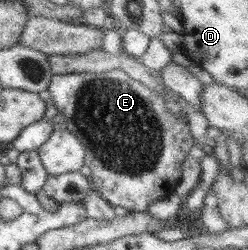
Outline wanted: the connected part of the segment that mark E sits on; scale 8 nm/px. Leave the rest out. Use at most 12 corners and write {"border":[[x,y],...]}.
{"border":[[122,69],[53,74],[95,190],[145,212],[195,144]]}

